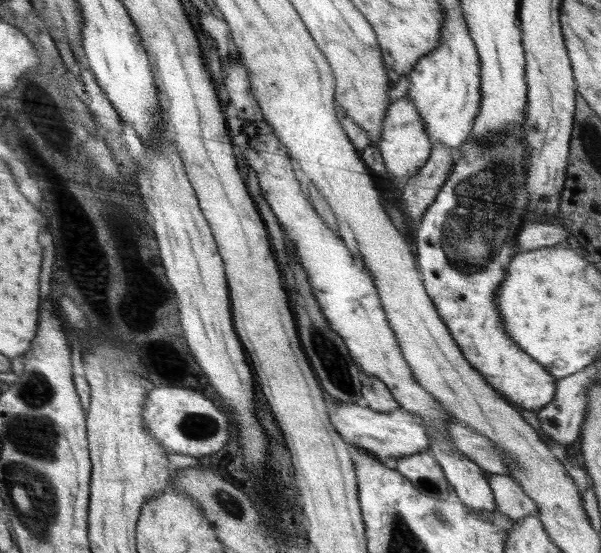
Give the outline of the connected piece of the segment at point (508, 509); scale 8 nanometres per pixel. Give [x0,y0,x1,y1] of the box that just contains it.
[488,473,539,522]

